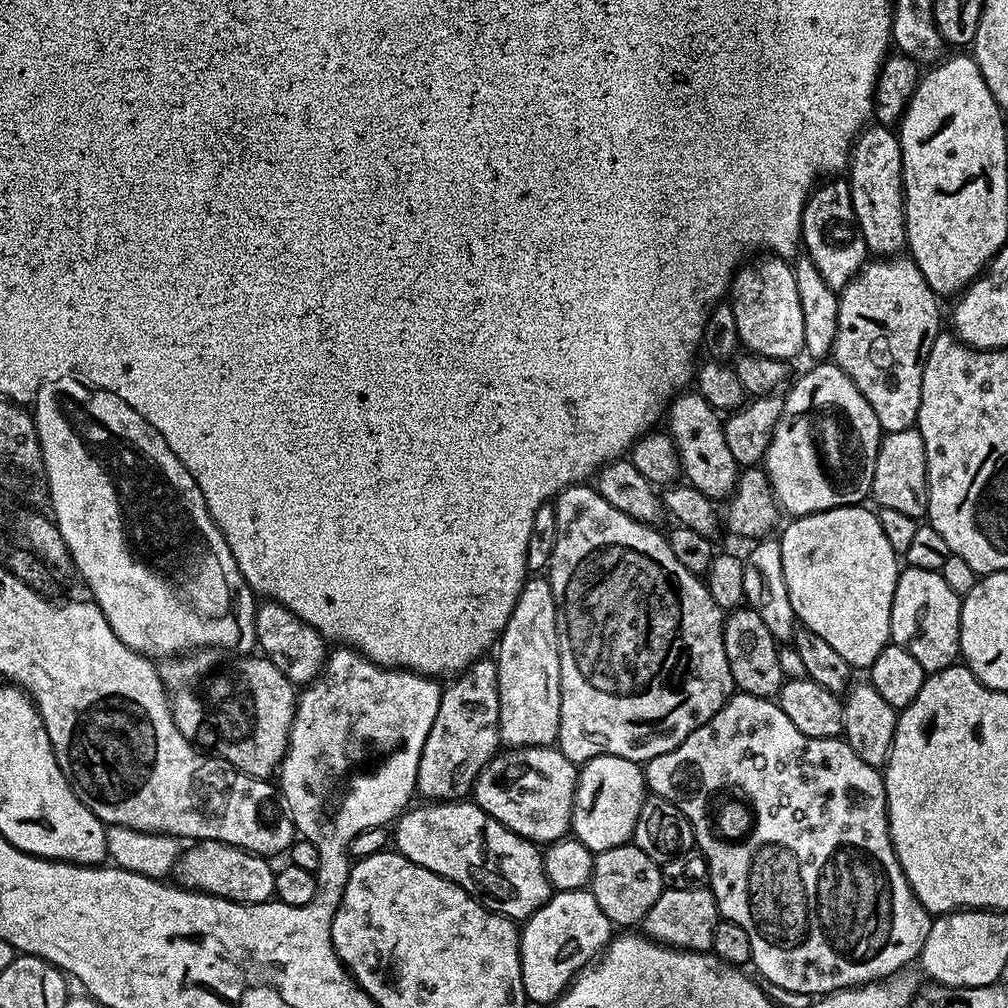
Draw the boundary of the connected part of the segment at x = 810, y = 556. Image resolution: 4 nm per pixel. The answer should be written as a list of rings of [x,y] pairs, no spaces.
[[[853,506],[798,516],[788,523],[792,524],[783,525],[784,533],[782,528],[778,539],[782,572],[797,621],[803,627],[814,630],[814,634],[819,634],[837,654],[842,654],[852,669],[868,670],[892,639],[890,614],[894,606],[894,590],[902,571],[898,554],[882,531],[879,515],[871,512],[868,506]]]

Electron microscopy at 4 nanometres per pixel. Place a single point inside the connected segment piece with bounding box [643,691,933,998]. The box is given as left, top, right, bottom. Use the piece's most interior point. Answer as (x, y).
(794, 829)

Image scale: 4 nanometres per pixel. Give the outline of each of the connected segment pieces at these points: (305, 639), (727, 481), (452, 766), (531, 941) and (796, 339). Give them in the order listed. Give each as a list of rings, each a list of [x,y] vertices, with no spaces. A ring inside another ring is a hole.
[[[266,600],[256,610],[255,630],[261,653],[274,664],[294,686],[312,683],[323,672],[328,644],[320,632],[302,622],[292,611],[278,603]]]
[[[684,390],[669,403],[666,424],[667,420],[666,431],[676,443],[683,479],[713,502],[731,496],[736,489],[738,465],[734,454],[730,454],[730,446],[726,446],[721,413],[710,407],[699,391]]]
[[[481,658],[474,661],[449,684],[452,685],[449,688],[447,685],[441,691],[438,715],[434,718],[434,726],[430,726],[430,734],[426,734],[426,746],[422,746],[422,758],[418,762],[416,792],[424,795],[421,797],[428,802],[465,799],[475,789],[478,774],[482,774],[484,767],[492,761],[501,747],[498,722],[498,670],[495,659]]]
[[[591,890],[553,891],[551,898],[520,928],[522,986],[529,1001],[548,1006],[564,995],[577,974],[599,957],[613,936],[614,925],[602,914],[602,906],[594,902]]]
[[[771,254],[759,256],[762,257],[747,261],[736,270],[728,291],[738,340],[753,355],[788,362],[804,352],[802,302],[799,301],[798,284],[794,279],[793,267],[783,257]]]

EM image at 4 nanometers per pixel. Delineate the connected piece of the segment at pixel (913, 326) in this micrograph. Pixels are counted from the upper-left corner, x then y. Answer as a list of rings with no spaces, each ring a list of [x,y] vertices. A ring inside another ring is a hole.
[[[876,258],[865,263],[858,275],[839,289],[838,295],[838,334],[834,334],[831,359],[851,378],[854,386],[862,390],[862,398],[866,398],[874,414],[878,414],[881,433],[915,428],[918,406],[922,406],[922,370],[930,346],[934,346],[942,331],[941,301],[936,291],[928,285],[926,278],[922,278],[922,270],[918,270],[912,259]]]

